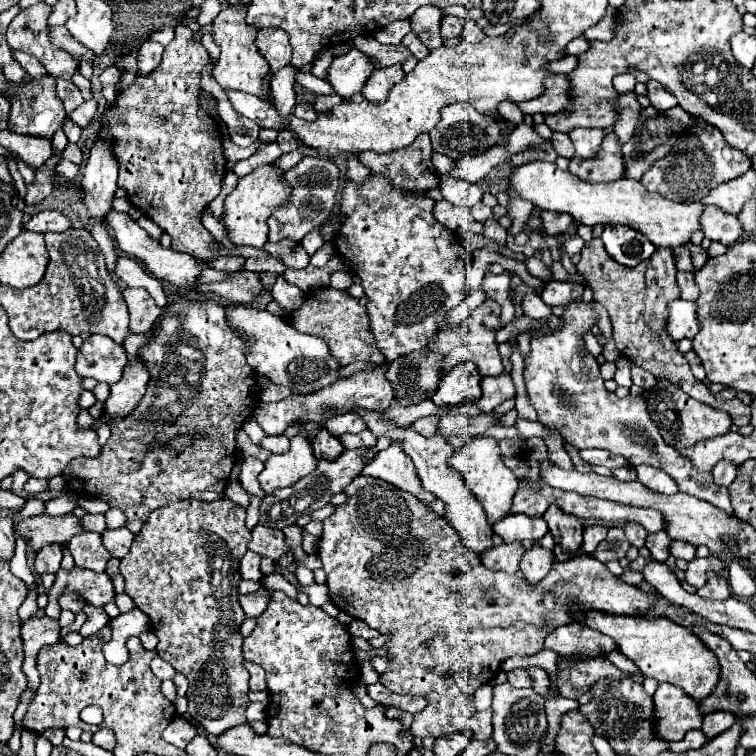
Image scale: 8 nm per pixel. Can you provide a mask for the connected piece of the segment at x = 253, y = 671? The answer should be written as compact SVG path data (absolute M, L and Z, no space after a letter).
M245 661L243 665L249 671L249 687L251 687L251 691L267 689L267 685L265 685L265 671L259 665L253 665L251 661Z

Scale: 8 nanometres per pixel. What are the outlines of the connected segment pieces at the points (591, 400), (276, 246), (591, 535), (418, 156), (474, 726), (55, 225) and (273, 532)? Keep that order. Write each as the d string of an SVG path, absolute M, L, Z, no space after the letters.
M591 303L567 305L563 319L565 325L561 331L531 339L531 353L525 359L525 389L541 423L559 429L563 439L579 449L601 447L623 455L633 467L641 463L653 465L671 475L679 491L713 503L727 515L733 515L728 488L716 485L711 472L699 472L690 460L681 459L673 447L663 443L659 431L649 419L643 397L627 395L619 399L603 387L599 363L589 353L581 353L583 335L595 327L597 319Z
M283 239L279 243L267 243L265 251L273 259L279 259L289 269L303 269L309 263L309 255L305 253L303 245L293 243L291 239Z
M591 525L585 529L585 535L583 535L583 551L593 555L593 551L597 549L597 545L607 537L607 527L601 527L601 525Z
M419 135L413 145L391 151L391 153L363 153L361 161L373 171L379 173L395 187L429 191L437 187L437 173L431 163L431 141L429 135Z
M475 711L469 723L469 731L475 739L489 739L491 737L491 711Z
M41 211L25 223L25 229L35 231L35 233L49 233L49 231L65 233L69 231L69 227L73 227L71 221L59 211Z
M257 525L253 529L253 539L249 543L249 549L269 559L281 559L281 555L289 551L289 547L285 545L285 535L279 529L269 529L263 525Z

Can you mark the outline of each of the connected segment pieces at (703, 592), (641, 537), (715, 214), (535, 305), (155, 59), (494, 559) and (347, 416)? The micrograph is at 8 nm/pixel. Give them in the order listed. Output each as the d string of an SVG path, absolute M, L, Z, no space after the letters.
M711 575L707 585L703 585L701 589L697 589L697 595L703 599L729 599L731 597L731 589L725 577L717 577Z
M627 523L623 529L625 529L625 535L631 545L635 545L637 549L641 549L645 545L645 537L647 537L645 527L641 527L639 523Z
M705 207L701 215L701 231L707 239L731 245L741 237L741 223L737 215L727 215L719 207Z
M533 293L525 295L525 299L523 299L523 311L525 311L525 315L529 315L533 319L543 319L543 317L551 315L551 307L545 305L539 295L533 295Z
M145 41L141 45L141 49L139 49L139 55L137 55L139 73L141 75L151 73L161 63L161 53L163 53L163 47L161 45L157 45L155 41Z
M503 543L503 545L495 547L495 549L485 551L485 555L481 555L481 561L491 571L517 573L523 553L525 553L525 549L523 549L521 543Z
M343 413L343 415L337 415L337 417L331 417L323 423L323 427L335 435L335 437L341 437L345 433L361 433L365 429L365 421L353 413Z

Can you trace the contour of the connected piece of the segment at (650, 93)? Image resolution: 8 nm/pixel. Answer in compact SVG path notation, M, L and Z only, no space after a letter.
M647 81L647 97L651 105L657 107L657 111L667 111L677 105L677 99L665 87L661 87L661 83L655 81Z

